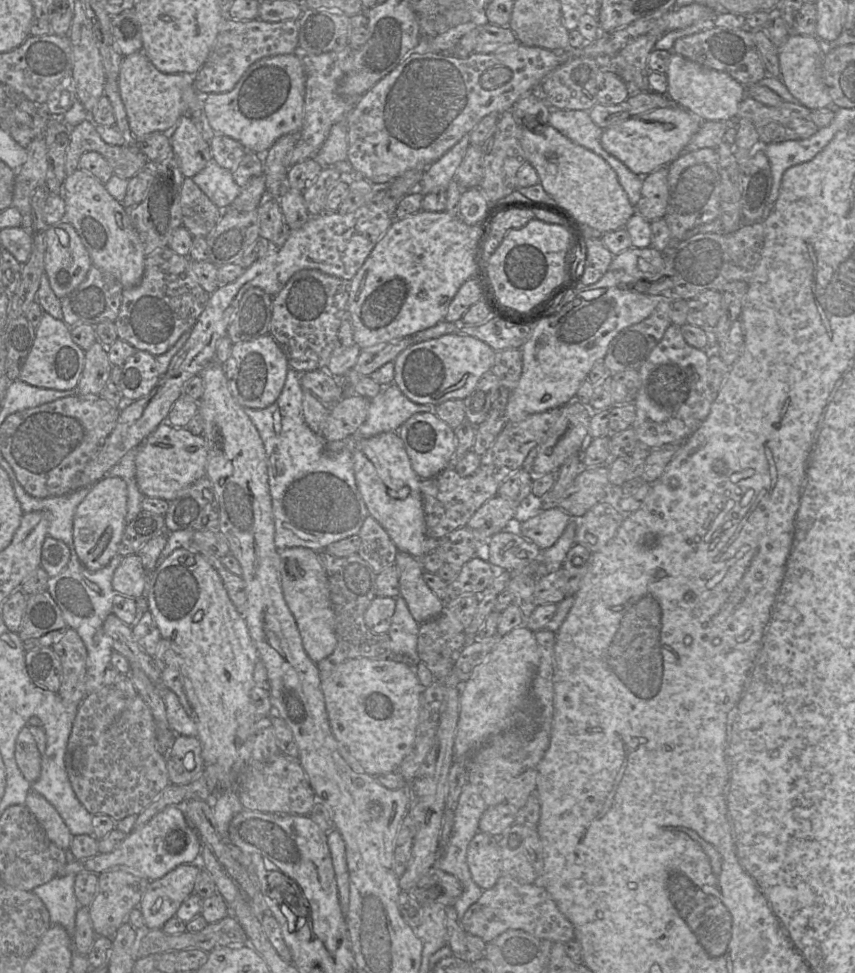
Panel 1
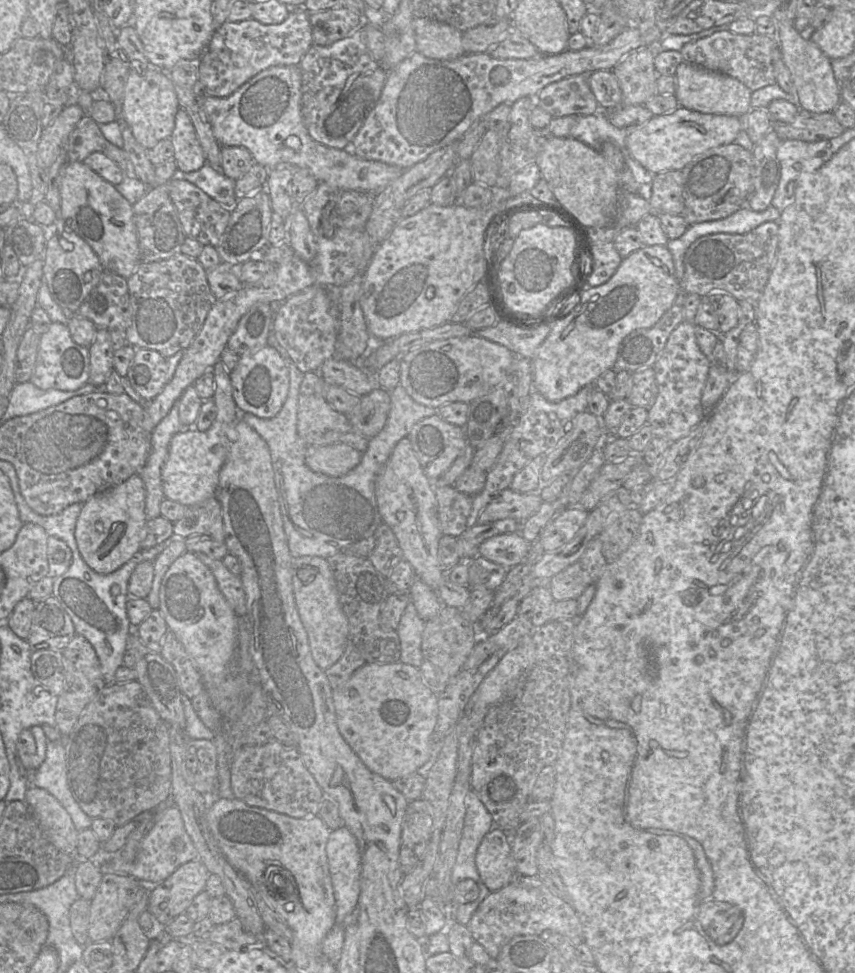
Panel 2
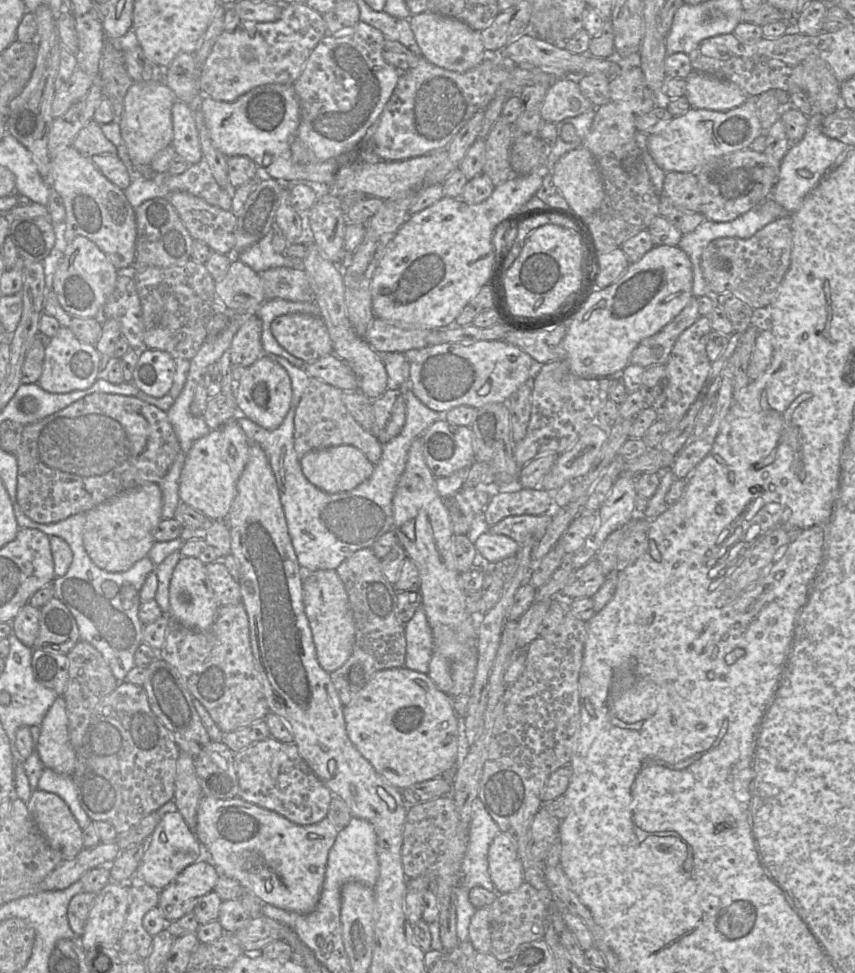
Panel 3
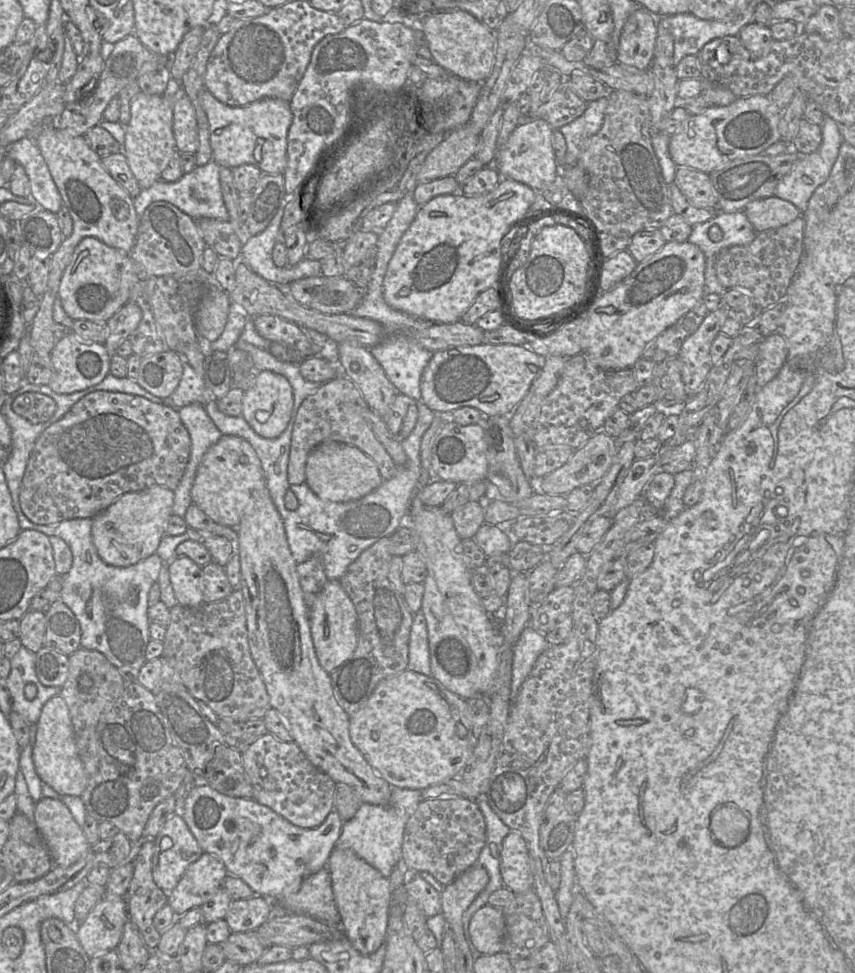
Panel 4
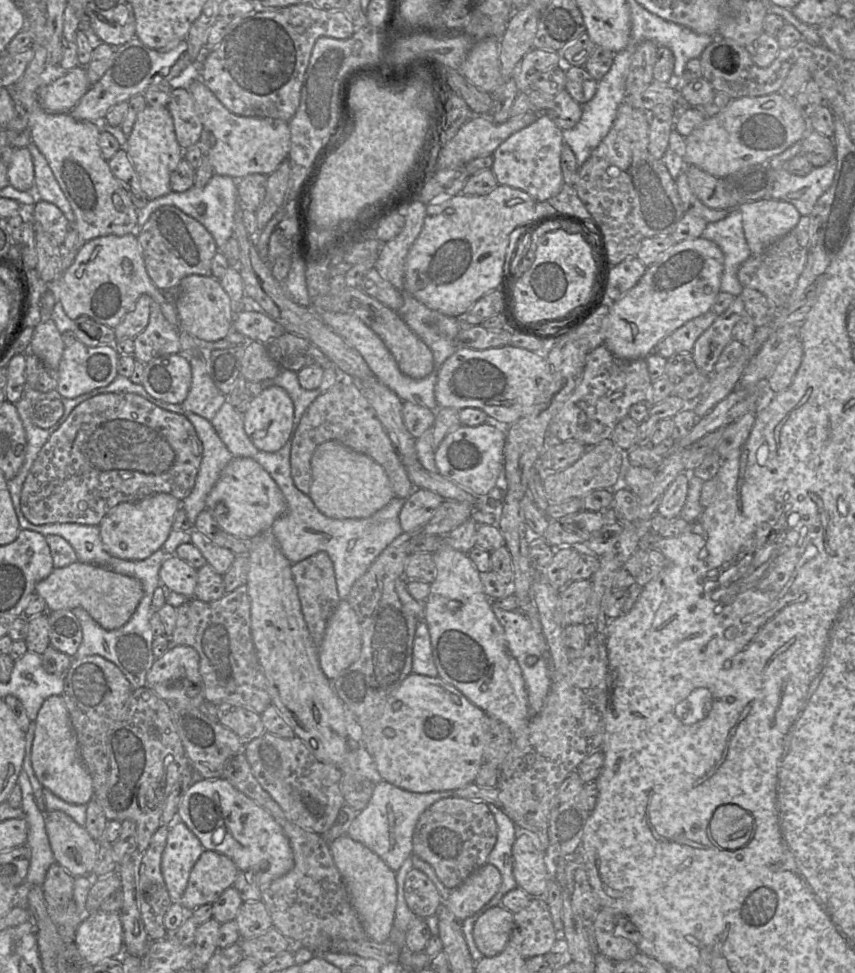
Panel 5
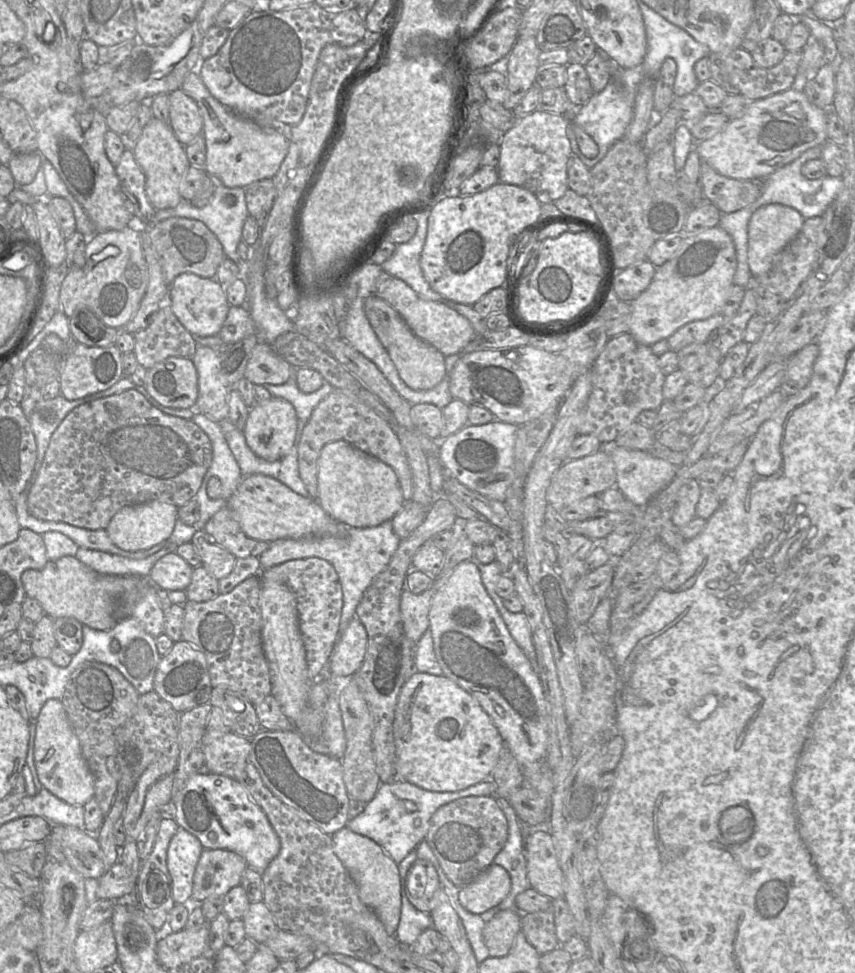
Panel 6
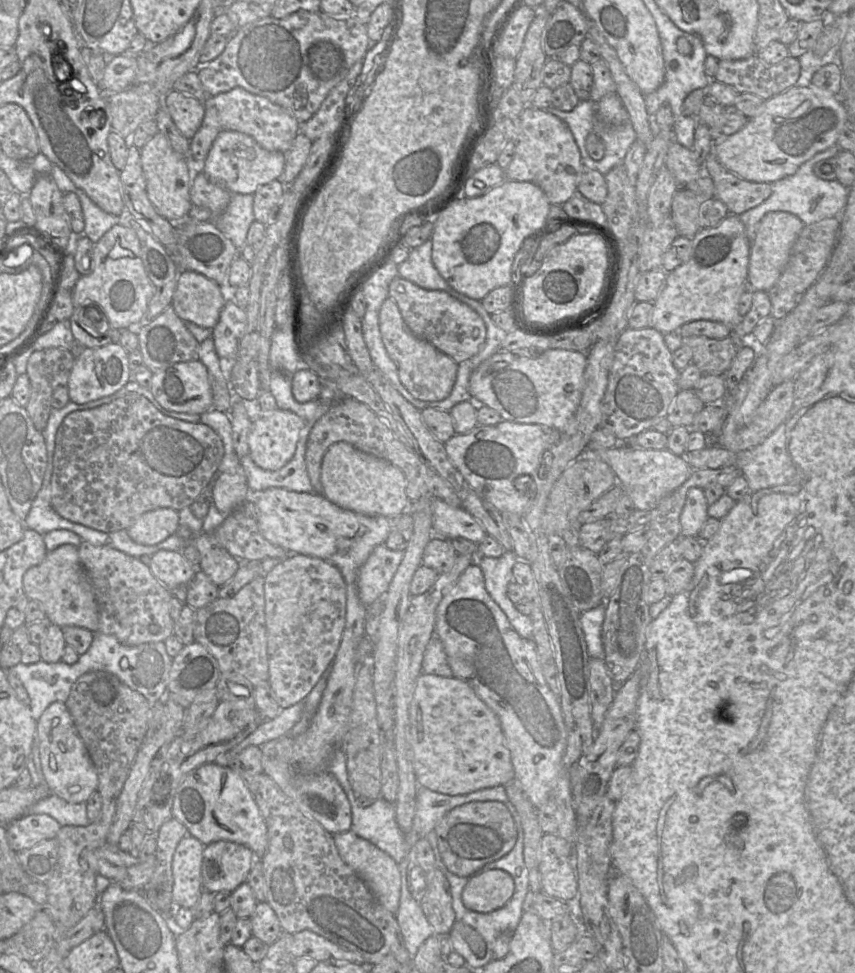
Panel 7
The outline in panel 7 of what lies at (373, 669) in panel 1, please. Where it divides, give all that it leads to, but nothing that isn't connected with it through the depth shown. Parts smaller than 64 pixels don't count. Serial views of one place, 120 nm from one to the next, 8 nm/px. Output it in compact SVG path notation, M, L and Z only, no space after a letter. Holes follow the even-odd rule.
M422 673L409 708L409 742L419 786L463 795L502 785L515 777L510 751L496 714L463 680Z

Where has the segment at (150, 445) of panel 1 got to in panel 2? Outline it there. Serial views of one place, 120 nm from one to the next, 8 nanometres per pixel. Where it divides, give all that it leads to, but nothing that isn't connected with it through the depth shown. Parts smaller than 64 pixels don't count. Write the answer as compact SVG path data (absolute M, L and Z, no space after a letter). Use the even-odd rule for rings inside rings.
M221 360L214 365L213 373L215 391L212 399L217 406L214 423L206 431L184 428L176 433L170 441L168 457L161 474L165 498L187 507L217 496L220 470L226 462L231 444L238 438L236 425L241 419L241 411L233 398L230 374Z

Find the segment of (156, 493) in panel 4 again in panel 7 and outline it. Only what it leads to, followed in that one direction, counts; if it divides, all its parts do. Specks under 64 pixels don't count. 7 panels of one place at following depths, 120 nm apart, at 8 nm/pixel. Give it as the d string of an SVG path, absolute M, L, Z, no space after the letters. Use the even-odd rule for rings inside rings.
M158 508L142 514L126 530L134 542L155 545L174 534L179 526L179 511Z

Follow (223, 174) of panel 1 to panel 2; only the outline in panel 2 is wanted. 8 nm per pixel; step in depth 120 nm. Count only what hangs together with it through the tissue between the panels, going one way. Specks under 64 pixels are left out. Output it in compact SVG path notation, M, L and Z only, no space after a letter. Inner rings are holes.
M207 162L197 171L177 171L174 178L184 179L196 185L230 212L237 204L234 193L235 180L225 176L220 169L212 167Z

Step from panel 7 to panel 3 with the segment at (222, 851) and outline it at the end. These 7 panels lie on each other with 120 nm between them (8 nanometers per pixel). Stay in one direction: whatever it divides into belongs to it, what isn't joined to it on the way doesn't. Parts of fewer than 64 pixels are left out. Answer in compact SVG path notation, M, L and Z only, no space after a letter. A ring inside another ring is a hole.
M203 857L187 866L160 891L157 907L168 922L180 919L193 912L201 897L214 891L220 874L214 863Z

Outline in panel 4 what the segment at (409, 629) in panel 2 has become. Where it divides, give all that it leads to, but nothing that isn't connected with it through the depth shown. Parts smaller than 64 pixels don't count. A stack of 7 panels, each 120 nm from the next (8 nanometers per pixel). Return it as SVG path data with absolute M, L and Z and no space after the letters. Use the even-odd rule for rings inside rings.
M417 612L413 617L407 669L432 676L427 624L422 612Z

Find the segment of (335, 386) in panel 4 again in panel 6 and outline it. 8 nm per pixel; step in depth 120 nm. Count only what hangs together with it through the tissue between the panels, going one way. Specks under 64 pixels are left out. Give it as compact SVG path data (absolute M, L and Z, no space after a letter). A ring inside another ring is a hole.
M334 389L312 411L298 445L299 474L311 498L318 496L317 460L323 446L329 442L344 440L354 447L378 458L391 466L400 484L405 501L412 498L412 473L402 445L392 427L372 408L351 393Z

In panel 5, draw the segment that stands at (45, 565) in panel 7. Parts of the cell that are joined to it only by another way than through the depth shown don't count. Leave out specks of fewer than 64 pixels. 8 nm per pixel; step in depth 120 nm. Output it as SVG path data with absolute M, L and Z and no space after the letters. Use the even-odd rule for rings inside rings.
M76 561L62 568L54 568L50 575L35 587L46 602L46 612L81 607L104 629L114 630L126 624L135 612L143 587L134 577L116 573L97 564Z

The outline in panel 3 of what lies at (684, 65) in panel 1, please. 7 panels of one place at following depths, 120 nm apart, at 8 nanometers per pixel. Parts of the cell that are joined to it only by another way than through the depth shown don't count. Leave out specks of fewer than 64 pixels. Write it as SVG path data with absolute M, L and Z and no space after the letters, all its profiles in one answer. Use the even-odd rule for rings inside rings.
M697 71L685 80L685 97L694 109L725 112L742 105L749 97L737 84Z

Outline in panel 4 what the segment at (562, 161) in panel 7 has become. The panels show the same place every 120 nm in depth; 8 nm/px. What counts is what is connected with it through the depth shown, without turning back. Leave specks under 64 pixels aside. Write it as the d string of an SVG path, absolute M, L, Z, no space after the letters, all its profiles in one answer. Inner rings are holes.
M532 118L526 123L519 123L510 134L507 142L496 155L494 167L501 178L509 178L523 183L537 192L542 192L561 175L560 165L556 161L552 146L553 128L540 118Z

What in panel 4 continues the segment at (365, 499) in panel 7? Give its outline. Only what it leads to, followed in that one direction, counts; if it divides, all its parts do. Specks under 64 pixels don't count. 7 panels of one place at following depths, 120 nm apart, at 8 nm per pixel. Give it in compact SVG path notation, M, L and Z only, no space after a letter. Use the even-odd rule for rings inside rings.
M336 441L316 446L306 462L306 483L322 500L346 503L358 500L377 489L383 482L375 461L359 448Z

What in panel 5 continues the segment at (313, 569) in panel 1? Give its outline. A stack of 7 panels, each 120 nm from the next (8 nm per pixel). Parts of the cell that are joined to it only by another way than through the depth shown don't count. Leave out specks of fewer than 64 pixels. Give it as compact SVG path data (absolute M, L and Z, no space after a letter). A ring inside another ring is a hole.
M340 600L318 647L319 665L324 675L329 680L336 679L359 658L361 648L358 616L347 600Z

